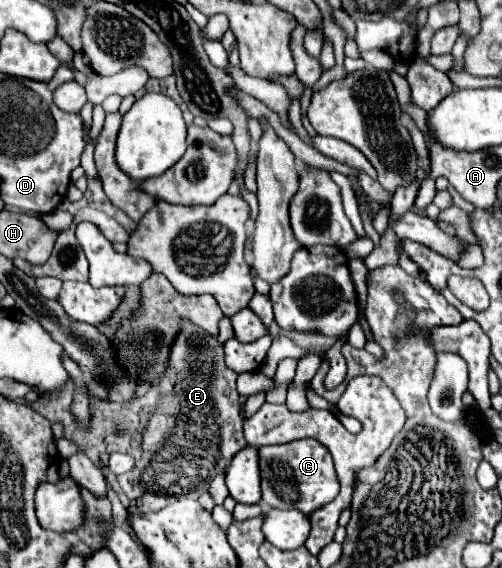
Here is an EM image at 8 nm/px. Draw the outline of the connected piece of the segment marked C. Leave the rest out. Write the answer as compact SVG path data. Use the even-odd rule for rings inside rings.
M300 439L286 445L260 449L262 471L262 503L276 509L298 509L304 515L320 509L338 495L338 479L330 451L316 439Z

